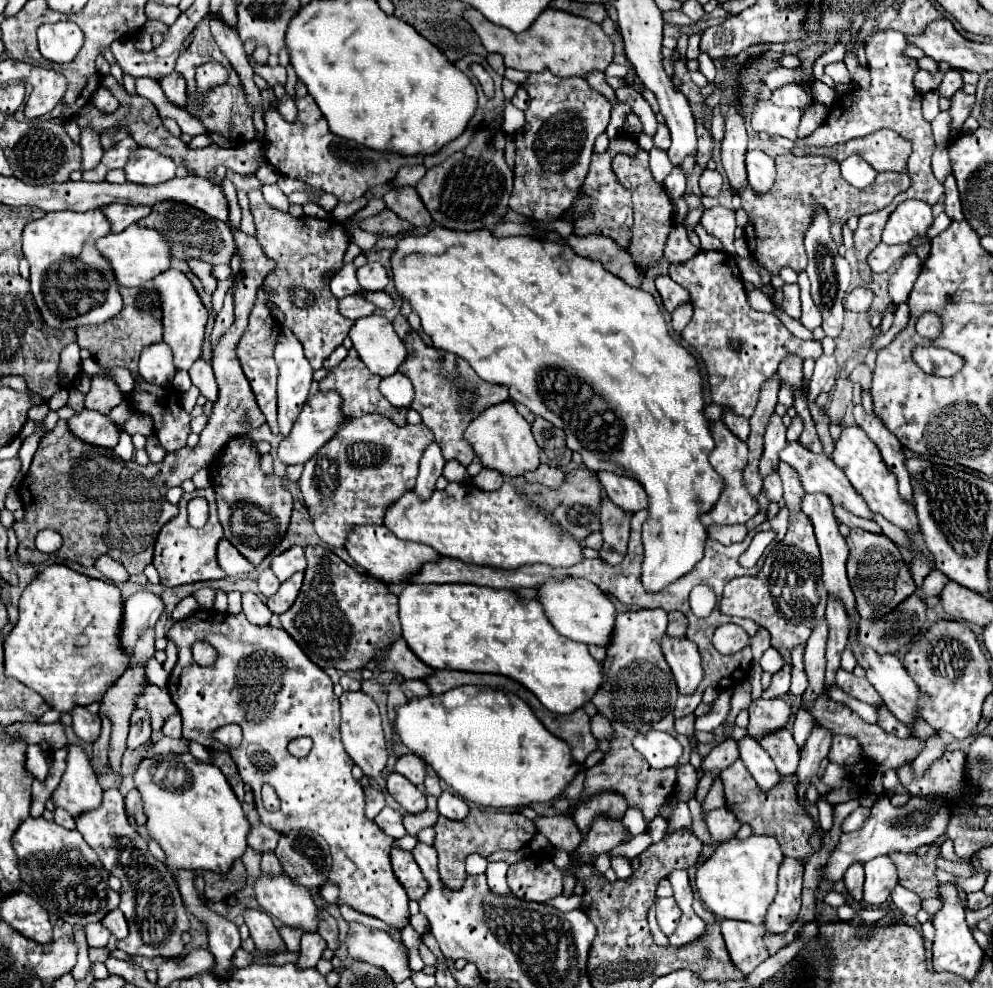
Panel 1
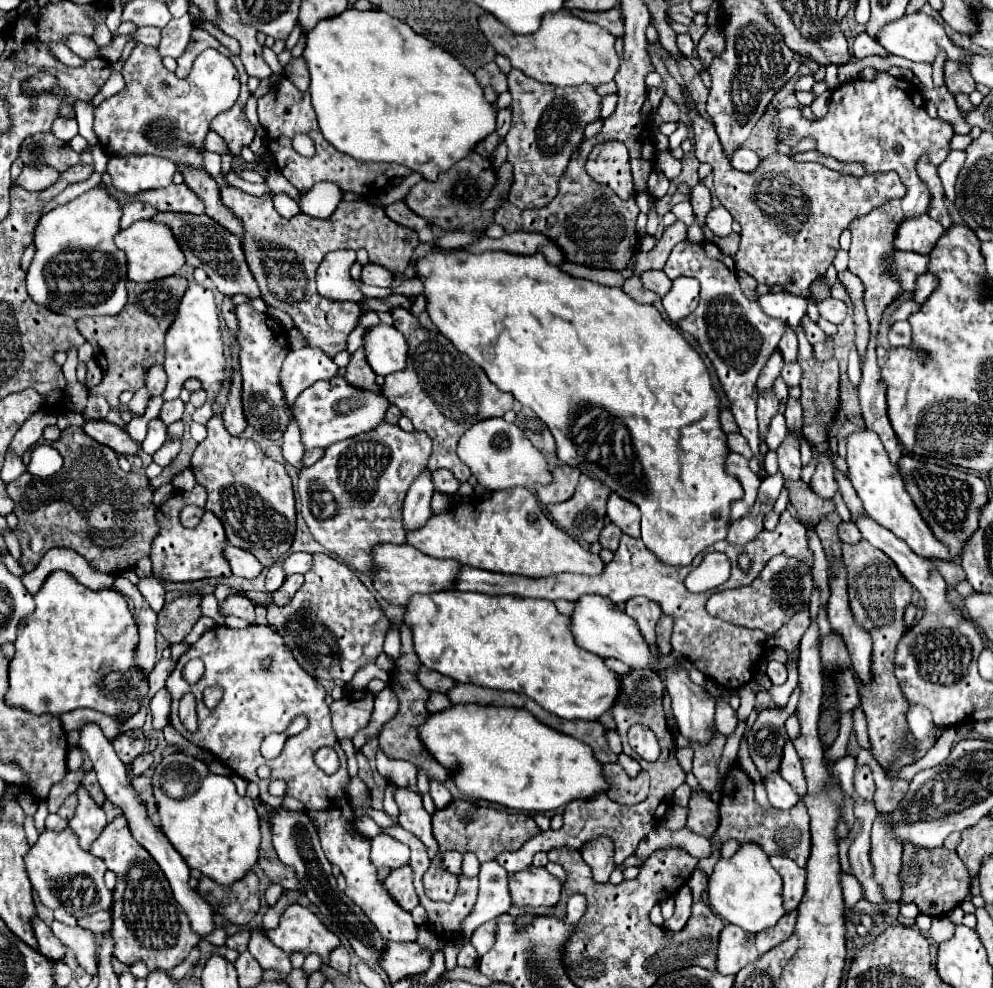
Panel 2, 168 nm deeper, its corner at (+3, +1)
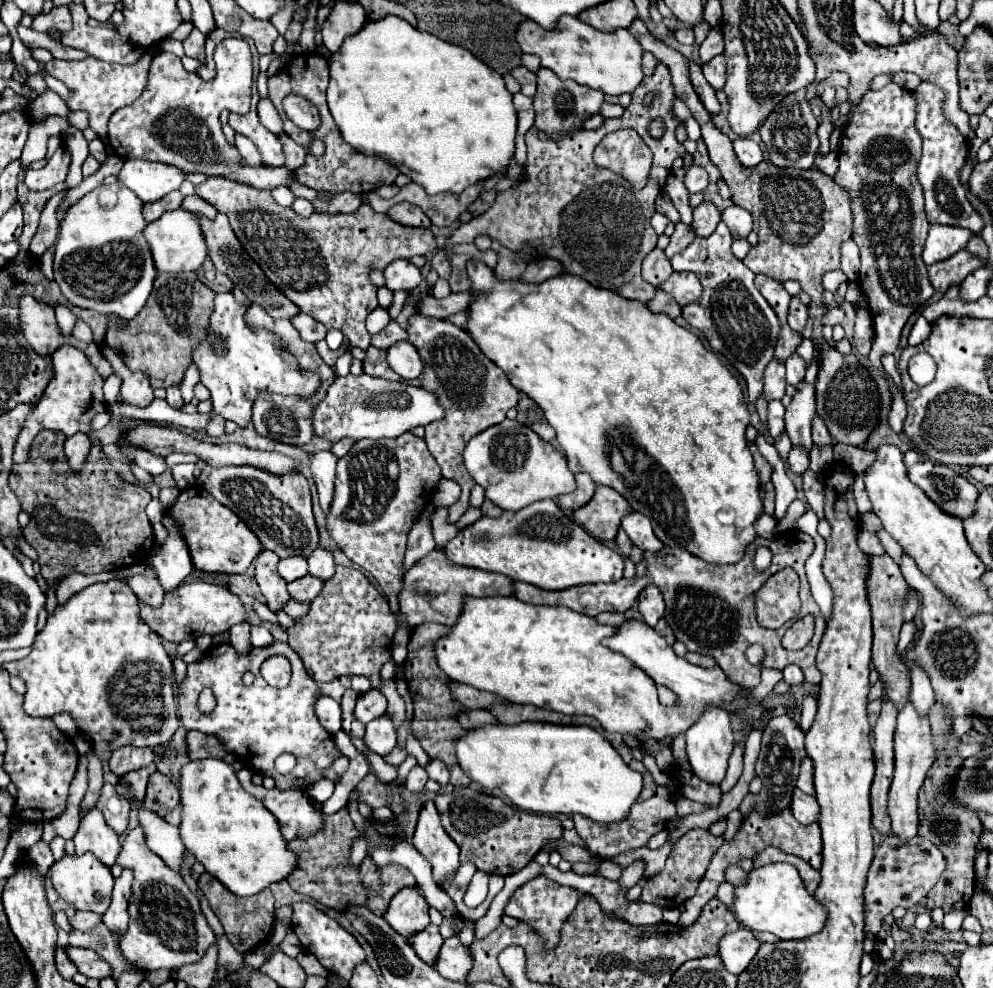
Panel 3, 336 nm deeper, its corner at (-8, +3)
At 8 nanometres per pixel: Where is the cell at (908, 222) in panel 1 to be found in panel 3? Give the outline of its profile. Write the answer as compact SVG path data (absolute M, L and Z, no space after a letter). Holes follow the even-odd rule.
M932 225L928 239L926 239L926 247L924 247L924 263L926 265L934 265L938 261L944 261L948 257L952 257L954 253L962 251L970 237L974 233L970 233L968 229L960 229L960 227L944 227L944 225Z

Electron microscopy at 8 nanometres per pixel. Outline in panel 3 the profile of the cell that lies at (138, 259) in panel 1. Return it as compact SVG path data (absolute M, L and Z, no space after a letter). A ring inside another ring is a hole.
M178 207L174 211L164 213L160 219L156 219L154 223L150 223L144 229L144 237L152 249L152 257L156 263L156 269L160 273L180 273L180 271L196 271L204 259L206 259L206 243L204 243L204 235L200 229L200 221L194 213Z

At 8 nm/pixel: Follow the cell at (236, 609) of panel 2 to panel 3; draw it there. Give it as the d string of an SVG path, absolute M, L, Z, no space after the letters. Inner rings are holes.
M202 581L182 583L178 589L172 589L172 593L164 595L162 605L156 609L144 605L144 601L138 601L138 605L140 605L140 617L146 621L146 625L160 637L174 643L180 643L184 639L198 639L200 635L214 637L226 631L228 627L246 621L248 617L248 609L242 605L238 595L230 593L220 585L210 585Z

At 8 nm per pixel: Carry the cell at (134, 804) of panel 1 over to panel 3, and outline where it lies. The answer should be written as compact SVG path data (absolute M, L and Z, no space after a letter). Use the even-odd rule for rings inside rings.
M152 773L150 781L148 781L148 789L146 789L146 797L144 797L144 807L152 809L156 815L164 817L166 813L170 813L176 805L178 805L178 789L174 783L170 783L170 779L162 773Z

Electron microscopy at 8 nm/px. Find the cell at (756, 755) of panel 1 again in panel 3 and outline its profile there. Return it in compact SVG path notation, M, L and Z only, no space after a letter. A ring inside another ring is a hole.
M800 789L794 791L792 795L792 815L802 823L818 823L820 821L820 805L816 805L816 797L810 797L802 793Z

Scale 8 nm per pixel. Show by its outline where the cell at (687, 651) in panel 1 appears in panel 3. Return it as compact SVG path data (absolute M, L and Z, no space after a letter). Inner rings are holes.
M708 709L696 725L692 725L686 733L686 753L688 761L692 767L692 773L700 777L702 781L708 781L710 785L720 785L726 769L728 769L728 759L734 749L734 731L730 727L730 717L722 709Z

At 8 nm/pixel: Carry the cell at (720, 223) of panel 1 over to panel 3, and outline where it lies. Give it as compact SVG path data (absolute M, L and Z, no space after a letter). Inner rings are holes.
M732 205L722 213L722 219L726 221L730 233L734 239L746 239L748 233L752 231L752 217L746 209Z

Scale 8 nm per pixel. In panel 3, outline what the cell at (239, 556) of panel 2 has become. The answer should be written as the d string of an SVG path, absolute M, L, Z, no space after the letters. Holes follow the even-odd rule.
M268 549L260 551L260 555L256 557L256 581L260 585L260 593L266 597L266 605L270 611L282 611L290 599L286 581L276 569L278 561L280 557Z

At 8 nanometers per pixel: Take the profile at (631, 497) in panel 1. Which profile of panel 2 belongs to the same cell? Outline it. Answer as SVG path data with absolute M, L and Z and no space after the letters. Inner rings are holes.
M611 491L609 503L607 503L607 515L623 533L631 537L639 537L641 513L635 503L629 503L627 499L621 499L621 495Z

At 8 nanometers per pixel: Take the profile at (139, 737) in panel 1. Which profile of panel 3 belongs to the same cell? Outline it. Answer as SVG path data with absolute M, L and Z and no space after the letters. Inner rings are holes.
M120 747L112 753L108 765L116 777L122 777L134 769L142 769L154 761L150 747Z

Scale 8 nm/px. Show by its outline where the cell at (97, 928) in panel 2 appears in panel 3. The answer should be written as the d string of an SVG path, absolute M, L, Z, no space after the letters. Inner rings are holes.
M76 911L76 915L70 919L70 925L74 929L88 931L88 929L94 929L100 921L102 921L102 915L96 915L96 913L90 913L90 911Z

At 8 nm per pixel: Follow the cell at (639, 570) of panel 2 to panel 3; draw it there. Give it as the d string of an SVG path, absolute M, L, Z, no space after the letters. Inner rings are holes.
M792 529L774 541L758 537L748 549L750 551L744 555L742 561L738 561L736 565L724 565L724 567L710 565L710 563L702 561L700 557L690 555L686 549L672 549L672 565L668 563L668 555L664 551L644 553L644 561L636 565L636 577L634 579L620 579L618 583L580 585L580 587L564 589L564 591L544 591L544 589L536 589L528 583L514 583L514 587L516 587L516 597L524 603L562 605L568 609L576 609L576 613L596 617L598 613L604 613L604 611L626 613L634 605L640 591L646 585L656 583L664 595L666 605L668 605L668 623L672 623L672 631L674 631L676 639L682 641L688 651L696 651L700 655L712 657L716 661L716 665L720 669L724 669L724 673L732 681L746 685L746 687L756 687L760 683L760 669L762 667L774 667L774 669L782 671L786 665L796 663L802 667L806 681L812 685L818 685L820 671L816 669L816 651L818 651L820 639L824 635L826 621L824 621L824 615L820 613L816 601L812 599L808 579L804 573L804 561L814 551L814 539L802 531ZM758 547L768 547L774 555L772 563L766 571L754 569L754 553ZM784 567L794 569L800 577L800 593L802 593L800 615L806 615L806 613L816 615L816 633L814 633L812 641L802 651L786 651L780 645L780 639L786 631L786 625L776 631L768 631L756 623L756 607L754 607L752 597L768 581L768 577L772 577L774 573L778 573ZM754 643L760 643L766 649L766 659L762 661L762 665L756 665L756 667L750 665L744 657L744 651Z

